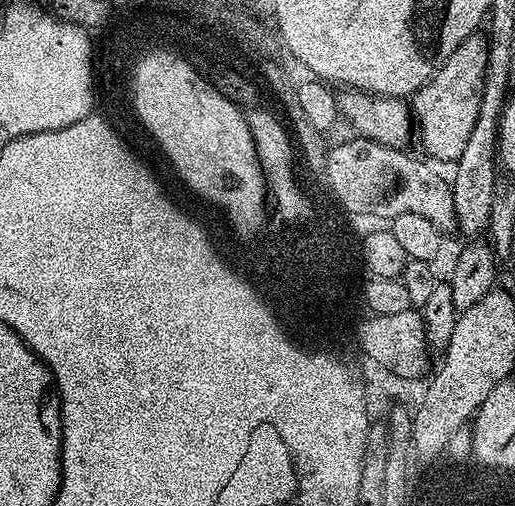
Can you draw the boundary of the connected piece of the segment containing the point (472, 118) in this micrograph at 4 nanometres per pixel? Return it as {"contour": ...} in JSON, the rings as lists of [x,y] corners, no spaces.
{"contour":[[[482,34],[470,36],[460,42],[456,50],[452,50],[450,57],[438,67],[434,77],[414,93],[412,120],[416,125],[417,135],[418,132],[422,135],[422,148],[427,152],[427,157],[435,156],[430,157],[435,161],[457,162],[460,154],[464,154],[464,146],[468,146],[472,126],[476,126],[476,118],[480,114],[487,53],[487,37]]]}

